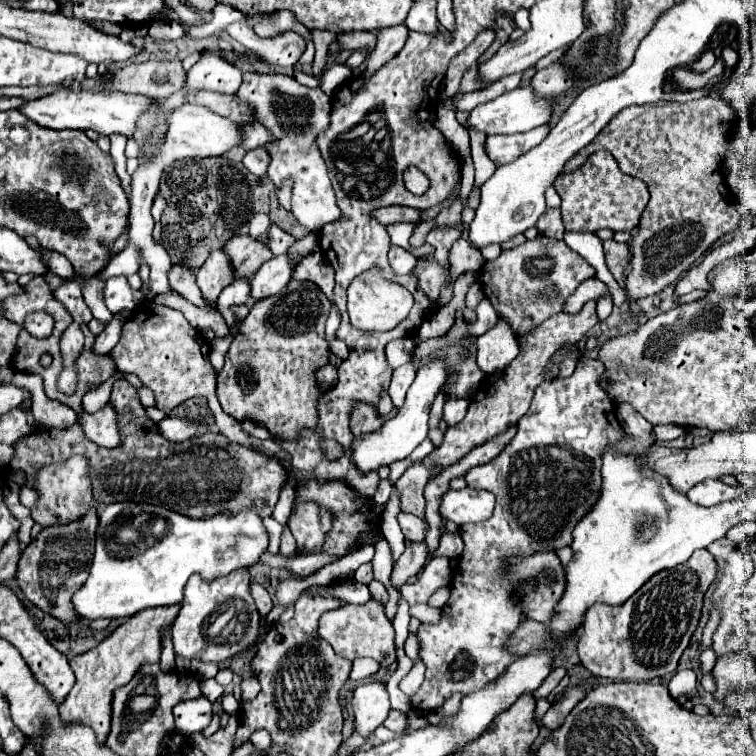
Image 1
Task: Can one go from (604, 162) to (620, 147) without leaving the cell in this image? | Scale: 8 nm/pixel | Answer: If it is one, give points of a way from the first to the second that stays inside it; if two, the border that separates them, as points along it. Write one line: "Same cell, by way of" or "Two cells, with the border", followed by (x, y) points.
Two cells, with the border (567, 174), (582, 167), (589, 156), (595, 154), (598, 150), (605, 150), (610, 151), (615, 156), (616, 162), (624, 174), (639, 178), (642, 182)

